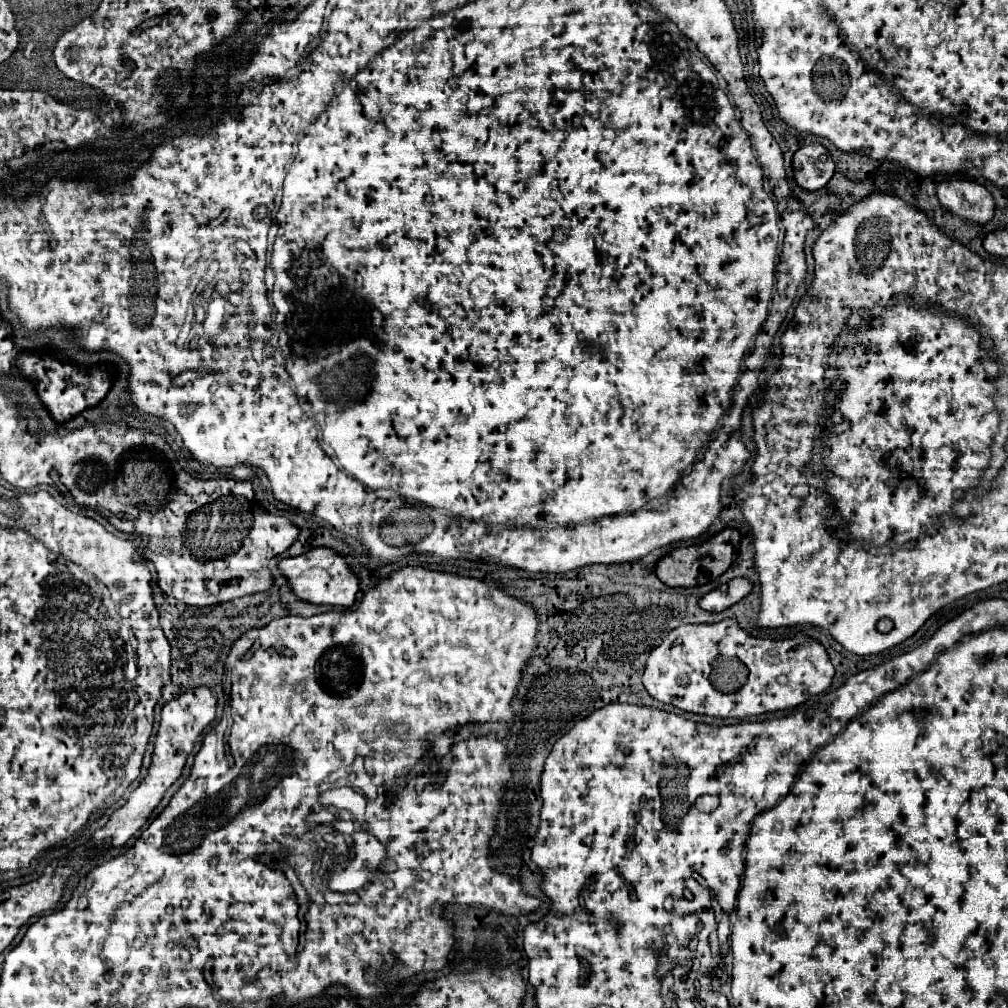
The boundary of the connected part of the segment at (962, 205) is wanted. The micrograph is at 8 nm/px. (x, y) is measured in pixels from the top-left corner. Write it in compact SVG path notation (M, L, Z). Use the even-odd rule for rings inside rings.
M970 180L942 182L936 196L948 212L972 224L982 226L994 216L992 194L982 184Z

